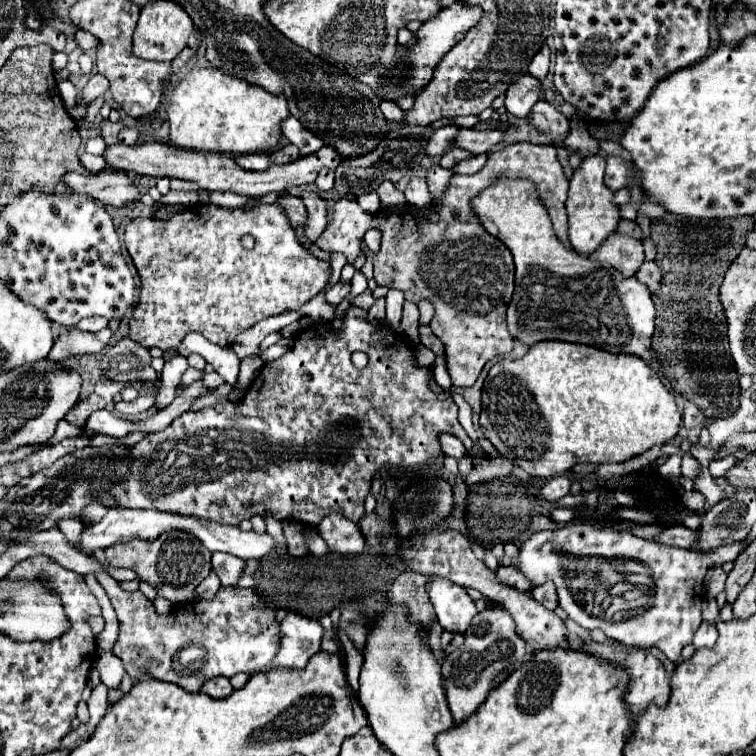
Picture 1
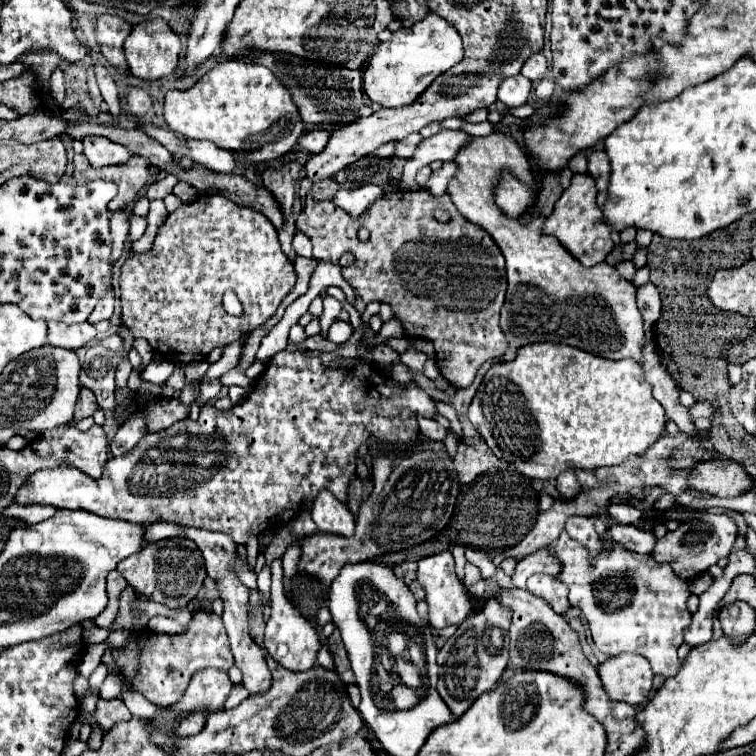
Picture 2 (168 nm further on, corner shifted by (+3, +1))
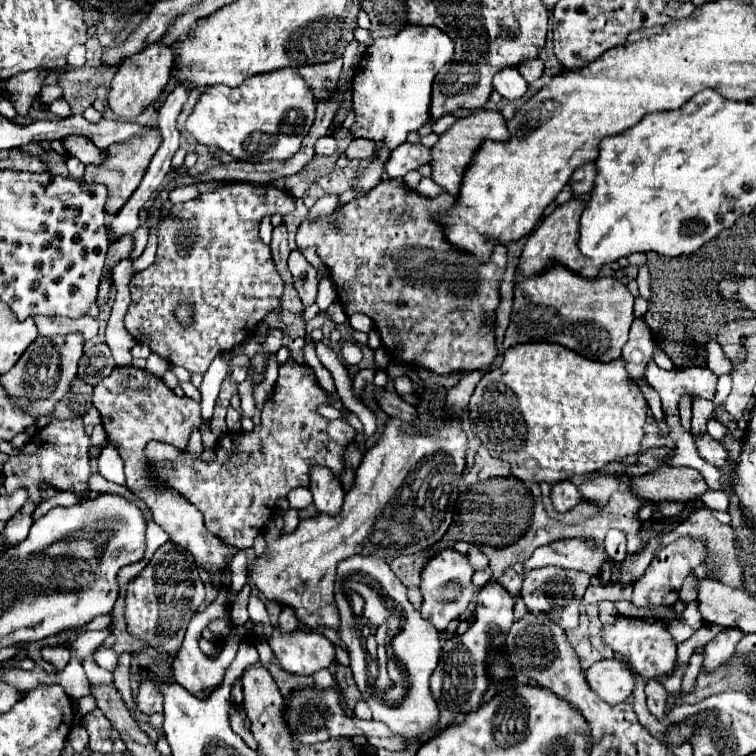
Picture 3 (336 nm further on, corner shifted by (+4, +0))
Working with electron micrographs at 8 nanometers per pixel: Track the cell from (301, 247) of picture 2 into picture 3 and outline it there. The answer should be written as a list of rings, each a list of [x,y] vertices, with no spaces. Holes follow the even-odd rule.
[[[292,250],[290,258],[288,258],[288,268],[294,276],[294,288],[302,300],[304,308],[312,306],[316,302],[316,292],[318,292],[318,278],[316,278],[314,266],[308,264],[306,258],[298,250]]]

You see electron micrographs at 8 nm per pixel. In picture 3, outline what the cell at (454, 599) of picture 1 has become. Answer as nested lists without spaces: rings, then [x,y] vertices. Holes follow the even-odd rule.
[[[446,548],[438,556],[434,556],[426,562],[426,566],[422,570],[422,582],[420,582],[420,590],[422,590],[422,598],[424,598],[420,614],[428,622],[432,622],[432,626],[438,632],[446,630],[448,624],[468,608],[472,594],[474,594],[472,574],[474,574],[474,568],[470,566],[468,556],[456,552],[454,548]]]

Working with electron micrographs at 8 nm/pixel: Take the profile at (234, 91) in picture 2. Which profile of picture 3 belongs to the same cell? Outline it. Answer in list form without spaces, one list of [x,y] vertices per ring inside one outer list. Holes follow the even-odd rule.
[[[296,68],[272,70],[244,80],[242,86],[208,86],[194,112],[186,120],[186,130],[200,142],[228,152],[244,162],[288,160],[300,150],[302,138],[314,124],[316,100]]]

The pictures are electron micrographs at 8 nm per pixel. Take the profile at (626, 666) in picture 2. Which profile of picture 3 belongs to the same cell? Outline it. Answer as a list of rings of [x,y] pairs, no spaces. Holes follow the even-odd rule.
[[[606,658],[586,670],[588,686],[608,704],[626,702],[634,688],[634,674],[616,658]]]

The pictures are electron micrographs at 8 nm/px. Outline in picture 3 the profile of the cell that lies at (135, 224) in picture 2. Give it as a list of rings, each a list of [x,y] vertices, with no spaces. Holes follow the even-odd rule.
[[[126,234],[124,238],[120,238],[118,244],[116,244],[116,242],[110,244],[108,254],[106,254],[106,264],[104,264],[104,270],[102,270],[102,278],[104,278],[104,274],[106,274],[110,268],[114,268],[120,260],[128,258],[130,250],[132,250],[132,238],[130,238],[128,234]]]

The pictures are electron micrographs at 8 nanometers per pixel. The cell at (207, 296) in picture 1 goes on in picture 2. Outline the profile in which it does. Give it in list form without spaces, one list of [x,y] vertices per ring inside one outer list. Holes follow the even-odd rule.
[[[201,195],[169,213],[149,251],[131,253],[125,259],[121,267],[121,323],[133,337],[147,339],[167,361],[187,365],[203,361],[215,347],[225,347],[237,341],[241,333],[251,333],[265,323],[277,311],[279,303],[293,291],[295,281],[295,265],[283,253],[277,229],[265,215],[237,205],[223,195]],[[225,291],[233,291],[243,303],[245,313],[241,317],[233,317],[223,309]]]

